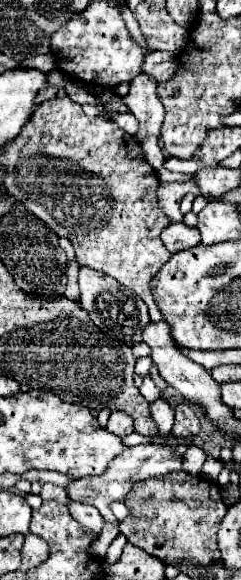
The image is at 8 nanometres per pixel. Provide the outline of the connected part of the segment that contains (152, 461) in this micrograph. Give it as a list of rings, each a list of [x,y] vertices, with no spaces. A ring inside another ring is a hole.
[[[161,443],[135,445],[135,447],[129,447],[125,453],[121,453],[119,457],[115,457],[113,463],[103,471],[103,475],[87,477],[87,479],[75,479],[65,487],[65,491],[67,491],[67,497],[71,501],[97,507],[109,525],[119,527],[119,521],[111,513],[111,503],[123,501],[127,497],[127,493],[131,491],[133,483],[147,479],[147,477],[159,477],[159,475],[165,475],[171,471],[181,471],[181,457],[173,455],[173,447],[161,445]]]

